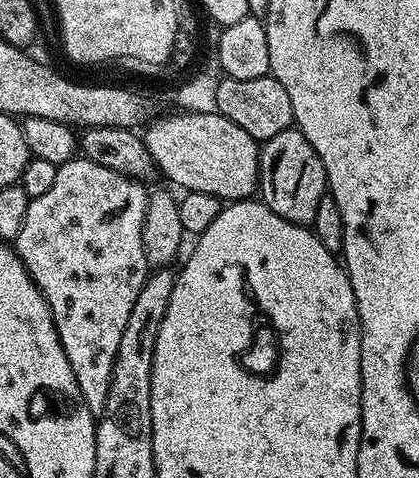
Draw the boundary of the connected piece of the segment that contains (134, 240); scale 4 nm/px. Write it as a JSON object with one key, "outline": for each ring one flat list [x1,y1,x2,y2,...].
{"outline":[[85,155,75,156,74,160,58,166,58,174,52,183,52,187,48,187,48,191,44,191,44,195,31,200,24,217,23,226,20,227,16,240,16,252,21,257,22,262,26,264,26,270,30,273,30,278,37,283,38,290,46,296,46,301,50,305,50,313,54,317,54,326,58,332,58,338,68,355,68,363,72,363,76,383,80,387,84,399,90,404,90,410,95,415,101,414,107,408,110,396,110,380,116,363,117,351,120,347,120,339,124,335,124,327,128,327,128,317,132,315,136,297,140,295,142,285,148,276,148,254,144,236,148,192,146,193,146,189,142,185,144,184,139,183,135,178,126,177,124,174,116,172,116,170,102,166,100,162]]}

